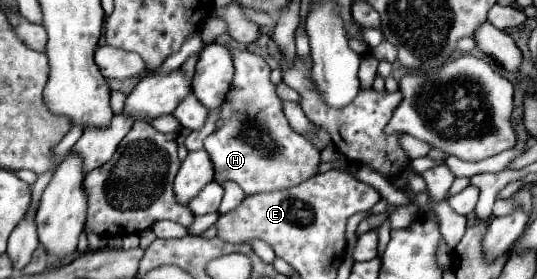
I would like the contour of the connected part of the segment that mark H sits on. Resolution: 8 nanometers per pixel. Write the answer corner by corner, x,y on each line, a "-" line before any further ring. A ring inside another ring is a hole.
231,50
235,60
235,78
221,106
217,130
205,138
205,150
215,166
215,180
237,182
247,194
273,192
291,188
317,174
321,164
321,152
303,136
299,136
283,114
283,102
275,92
275,84
269,80
271,68
265,58
-
251,130
251,138
247,132

